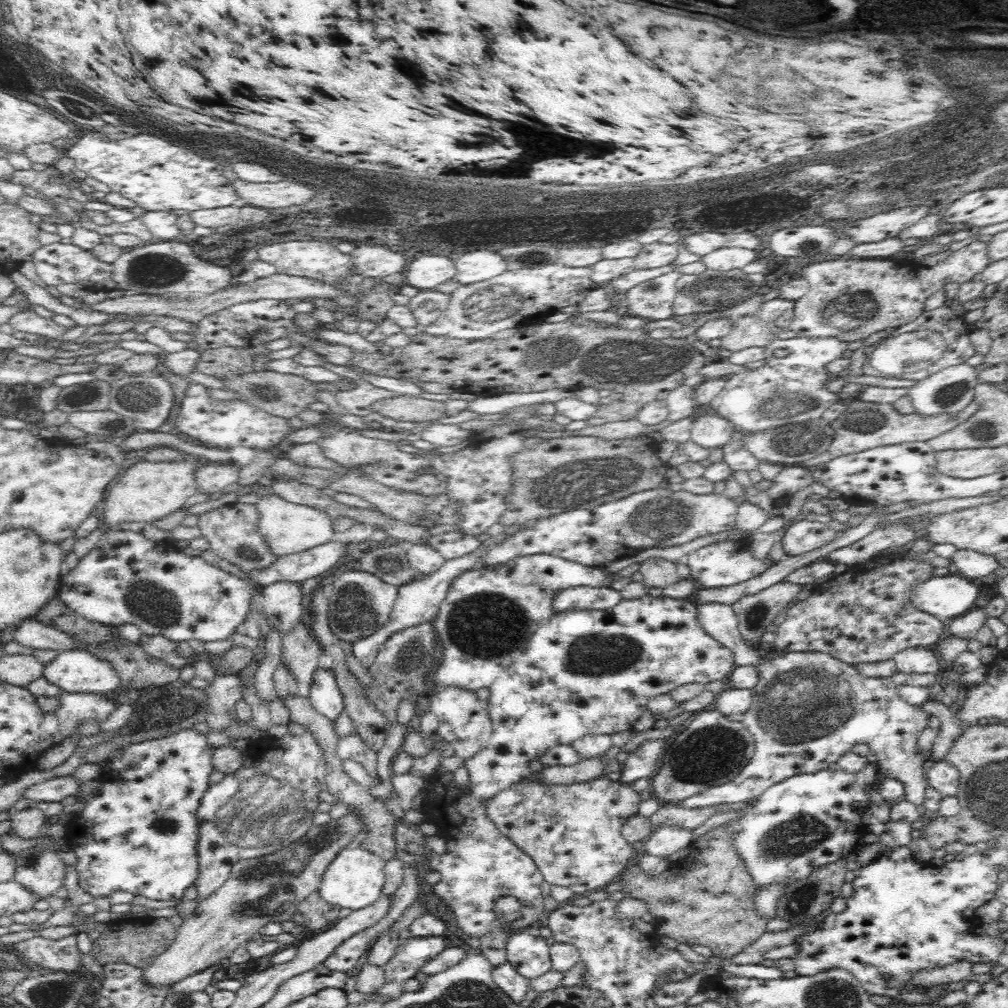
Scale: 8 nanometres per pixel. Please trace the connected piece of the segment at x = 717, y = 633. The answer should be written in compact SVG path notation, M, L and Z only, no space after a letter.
M698 604L698 623L723 647L734 653L735 666L755 666L762 662L762 650L753 651L746 645L738 628L738 617L731 605Z

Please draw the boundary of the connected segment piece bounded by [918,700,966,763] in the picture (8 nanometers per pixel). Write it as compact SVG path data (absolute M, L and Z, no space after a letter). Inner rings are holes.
M928 700L918 707L939 719L941 729L929 752L929 763L944 761L954 742L965 732L963 722L957 718L958 709L946 707L943 703Z

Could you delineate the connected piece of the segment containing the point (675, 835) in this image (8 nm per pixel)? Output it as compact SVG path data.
M664 826L655 829L650 836L647 836L643 841L642 851L650 857L667 860L670 855L688 848L694 841L692 831L675 826Z

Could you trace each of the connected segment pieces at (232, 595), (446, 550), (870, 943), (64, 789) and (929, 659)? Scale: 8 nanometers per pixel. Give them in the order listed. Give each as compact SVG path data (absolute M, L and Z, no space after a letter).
M110 528L90 554L80 558L76 567L60 580L58 597L82 617L106 626L133 624L142 634L162 635L174 642L192 639L204 642L226 640L245 622L254 587L240 576L226 572L201 556L189 556L182 550L170 550L162 542L154 543L140 532Z
M459 531L431 536L426 544L437 550L447 561L474 552L476 548L480 548L481 543L482 537L466 535Z
M909 846L886 847L873 864L854 869L854 892L845 900L846 909L843 912L829 912L821 923L815 925L814 930L796 936L794 943L798 953L791 958L795 971L800 976L814 976L820 971L842 968L852 973L870 995L896 998L916 971L948 966L960 960L972 964L998 963L1000 956L1006 953L1006 940L974 931L982 924L975 913L976 908L995 898L1000 886L999 872L995 869L996 859L997 855L992 851L981 851L936 868L917 861Z
M72 776L54 778L34 784L24 792L25 799L34 802L60 802L69 796L76 796L80 791L80 783L74 781Z
M905 648L897 652L892 659L898 672L904 672L904 674L912 674L912 672L914 674L936 674L942 669L930 648Z

